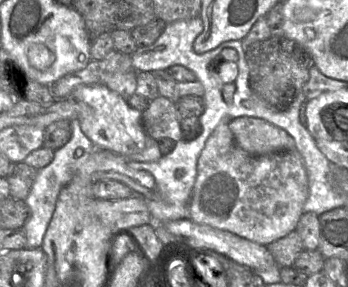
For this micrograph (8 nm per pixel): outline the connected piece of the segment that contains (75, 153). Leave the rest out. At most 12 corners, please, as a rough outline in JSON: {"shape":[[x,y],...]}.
{"shape":[[71,120],[70,140],[38,170],[24,200],[27,248],[41,247],[72,164],[98,149]]}

